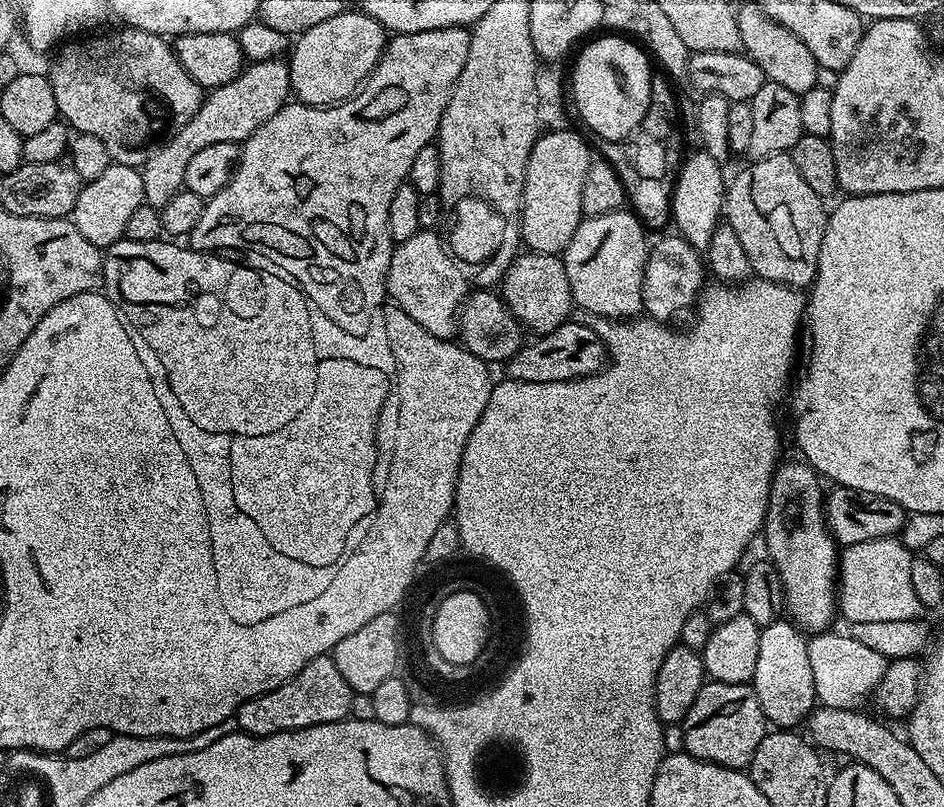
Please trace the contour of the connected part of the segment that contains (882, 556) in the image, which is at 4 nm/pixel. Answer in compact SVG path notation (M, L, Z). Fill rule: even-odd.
M887 536L874 538L870 542L849 544L839 553L838 562L838 612L848 619L849 625L858 622L906 622L920 620L925 611L922 602L918 602L918 594L914 594L914 586L910 578L910 566L913 553L904 544L903 539Z

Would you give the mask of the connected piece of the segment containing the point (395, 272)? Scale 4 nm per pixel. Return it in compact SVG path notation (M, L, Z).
M418 231L414 238L406 238L406 242L392 249L386 285L391 303L414 318L422 330L438 338L452 340L457 335L458 313L469 295L468 284L470 280L465 269L448 251L447 243L441 237L439 240L432 232Z

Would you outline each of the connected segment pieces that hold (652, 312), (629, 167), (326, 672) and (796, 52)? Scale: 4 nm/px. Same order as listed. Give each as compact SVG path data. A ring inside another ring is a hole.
M671 235L651 245L642 286L643 311L651 319L667 324L691 315L706 282L706 266L701 253L683 236Z
M664 74L653 75L650 86L650 102L646 114L642 118L639 130L635 133L638 142L630 150L615 148L613 141L609 144L598 142L594 145L595 151L603 159L614 166L618 178L624 187L624 194L631 211L644 225L645 229L660 228L664 223L669 223L672 211L672 190L676 187L676 178L682 167L682 155L680 156L680 112L676 109L676 96L672 93L669 77Z
M331 655L314 658L294 678L282 686L242 702L234 717L236 727L248 736L269 736L279 732L292 732L296 728L309 728L319 724L333 724L347 720L353 698L351 686L342 678L338 666L334 666Z
M755 3L739 5L736 8L738 18L738 34L742 34L742 49L758 66L762 66L762 74L769 84L786 86L798 97L803 96L806 90L817 87L816 79L820 63L810 54L806 42L798 38L786 26L782 26L774 18L770 18Z

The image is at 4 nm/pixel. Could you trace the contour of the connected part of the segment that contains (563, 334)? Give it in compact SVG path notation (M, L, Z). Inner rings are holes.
M565 322L553 332L543 333L533 342L525 343L508 361L507 375L522 382L566 382L583 376L593 376L606 364L604 341L596 335L596 329L589 324Z

